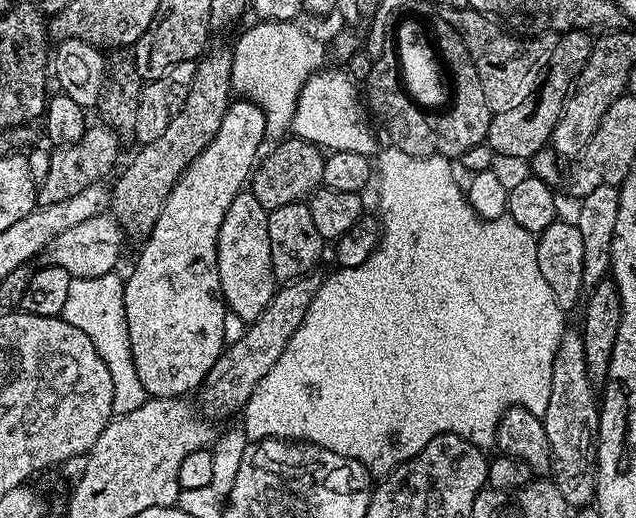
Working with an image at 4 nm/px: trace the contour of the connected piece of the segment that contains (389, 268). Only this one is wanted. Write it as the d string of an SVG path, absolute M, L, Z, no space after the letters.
M382 150L377 154L378 158L383 159L383 193L379 196L377 211L381 223L379 247L373 252L373 256L369 256L369 260L365 260L365 264L357 264L357 268L336 269L336 274L320 281L317 296L313 296L313 304L309 304L309 312L305 312L305 320L301 320L301 328L293 332L293 340L285 344L285 352L281 352L277 364L269 368L269 376L265 376L261 384L257 384L253 396L249 396L241 411L241 429L248 439L282 438L320 446L334 454L357 460L372 476L390 474L396 466L417 456L417 452L424 450L429 440L433 440L438 434L456 434L469 440L480 450L490 451L495 446L500 416L514 406L542 416L545 408L549 408L553 356L565 333L565 312L557 304L553 288L545 284L545 276L541 276L537 268L536 235L525 232L521 224L506 216L486 220L480 218L467 202L464 187L455 183L452 163L448 159L442 156L418 158L398 152L388 154Z

